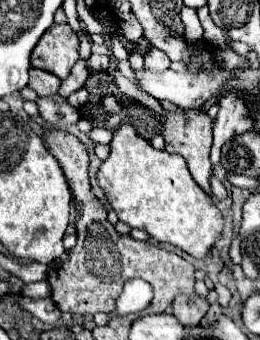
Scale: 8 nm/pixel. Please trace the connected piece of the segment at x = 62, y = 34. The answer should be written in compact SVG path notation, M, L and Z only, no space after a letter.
M65 23L65 25L53 25L35 45L35 51L31 53L31 65L43 71L49 71L57 75L59 79L65 79L71 71L71 67L79 59L79 39L77 33Z

